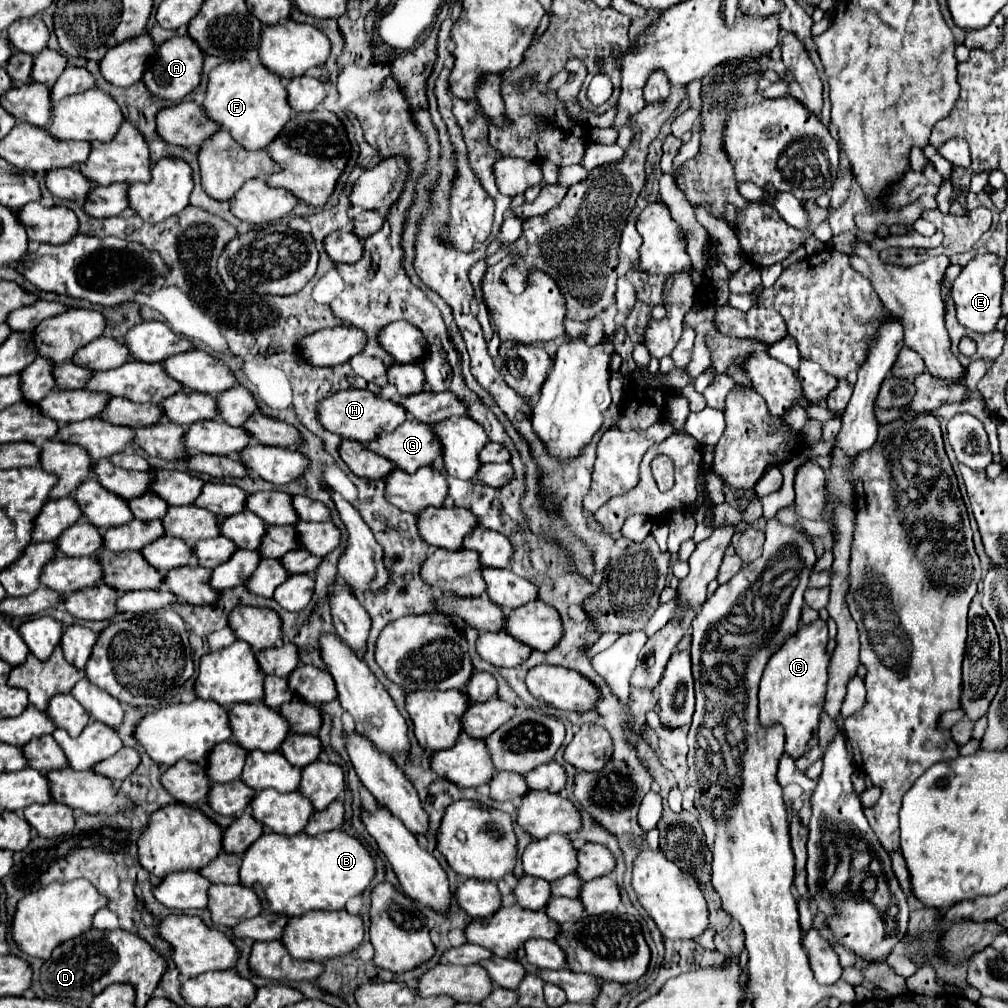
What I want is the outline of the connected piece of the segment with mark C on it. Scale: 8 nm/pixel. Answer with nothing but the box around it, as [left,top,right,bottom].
[759,620,829,760]

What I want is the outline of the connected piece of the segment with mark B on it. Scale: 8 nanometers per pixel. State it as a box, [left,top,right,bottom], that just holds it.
[239,830,375,916]

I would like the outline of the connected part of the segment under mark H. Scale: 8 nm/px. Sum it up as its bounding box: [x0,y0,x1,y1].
[317,390,407,444]

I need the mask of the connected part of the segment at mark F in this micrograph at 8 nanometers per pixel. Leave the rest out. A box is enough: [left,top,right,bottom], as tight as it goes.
[203,60,291,150]

